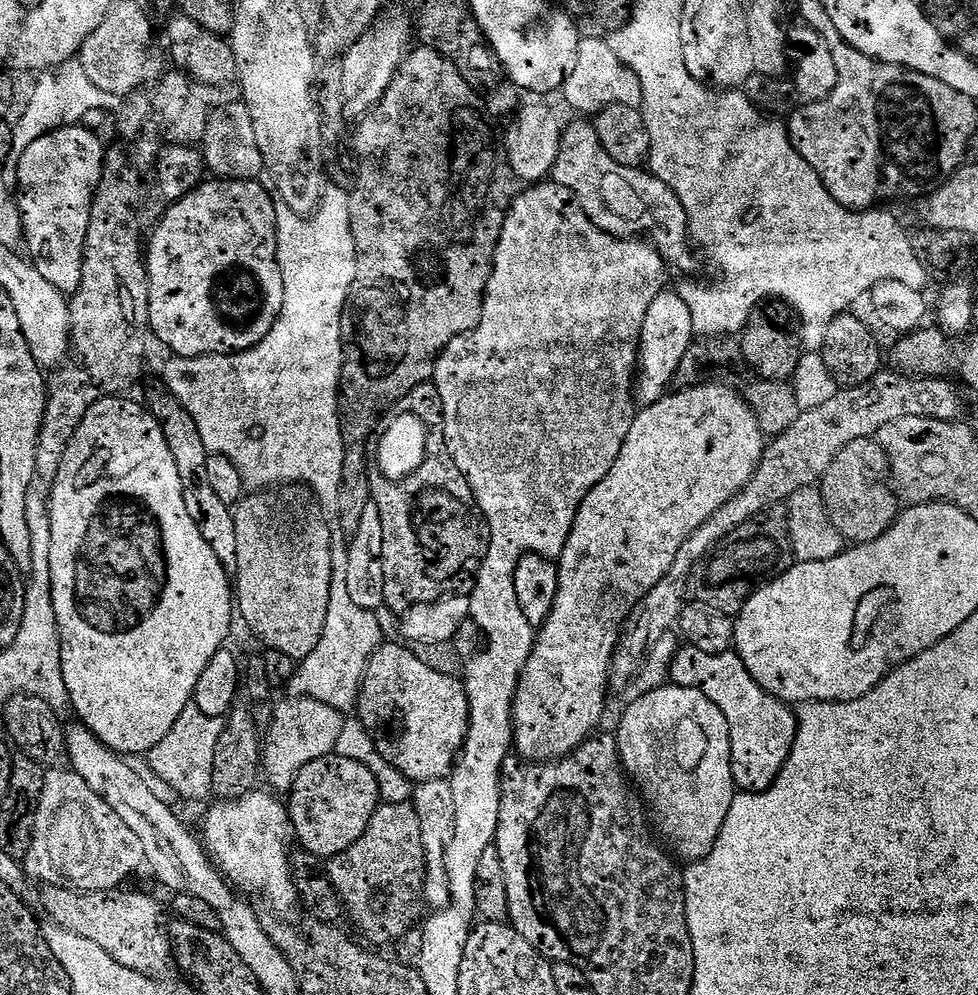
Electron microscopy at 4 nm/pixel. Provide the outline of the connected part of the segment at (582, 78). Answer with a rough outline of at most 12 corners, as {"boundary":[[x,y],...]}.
{"boundary":[[582,41],[562,97],[595,117],[640,108],[642,86],[608,41]]}

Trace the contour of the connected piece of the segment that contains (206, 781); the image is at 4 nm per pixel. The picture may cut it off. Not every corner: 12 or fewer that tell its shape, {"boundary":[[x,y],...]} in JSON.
{"boundary":[[186,707],[146,753],[181,801],[213,795],[223,719]]}

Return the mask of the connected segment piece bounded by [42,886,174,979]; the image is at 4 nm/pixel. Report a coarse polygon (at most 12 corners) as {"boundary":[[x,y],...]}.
{"boundary":[[50,886],[49,919],[155,979],[174,953],[158,901]]}

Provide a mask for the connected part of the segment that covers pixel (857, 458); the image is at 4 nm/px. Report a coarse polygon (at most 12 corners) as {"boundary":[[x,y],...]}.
{"boundary":[[850,442],[818,487],[845,541],[874,542],[897,518],[888,459]]}

